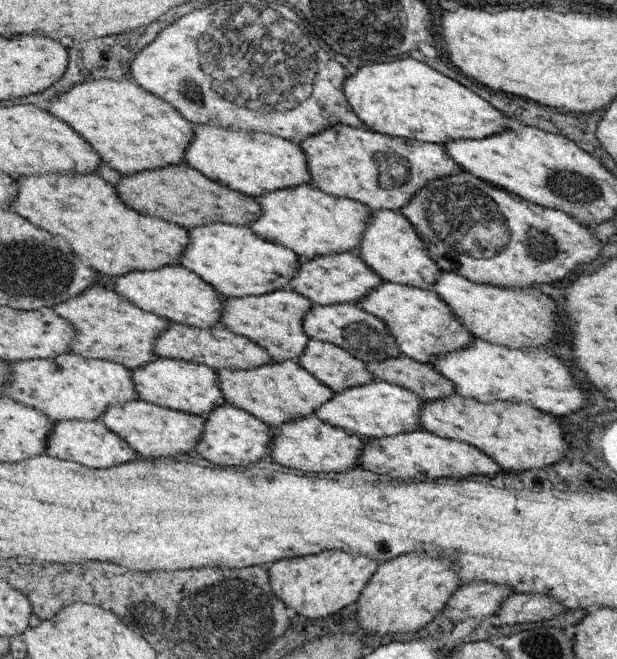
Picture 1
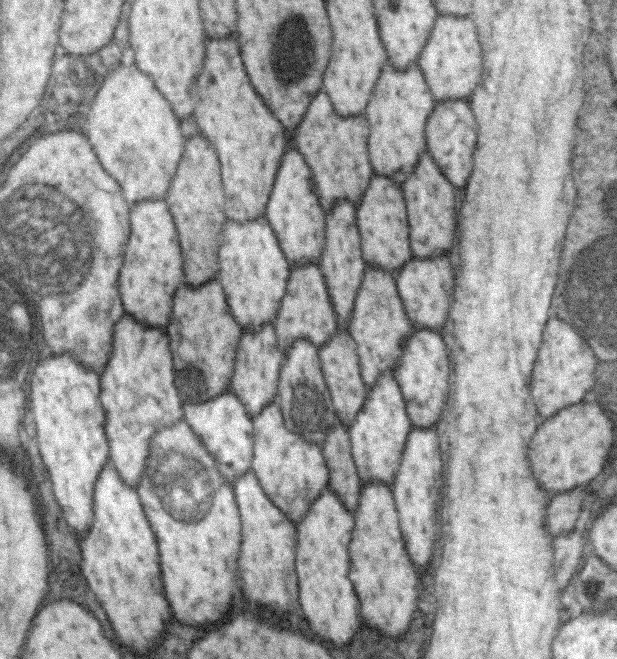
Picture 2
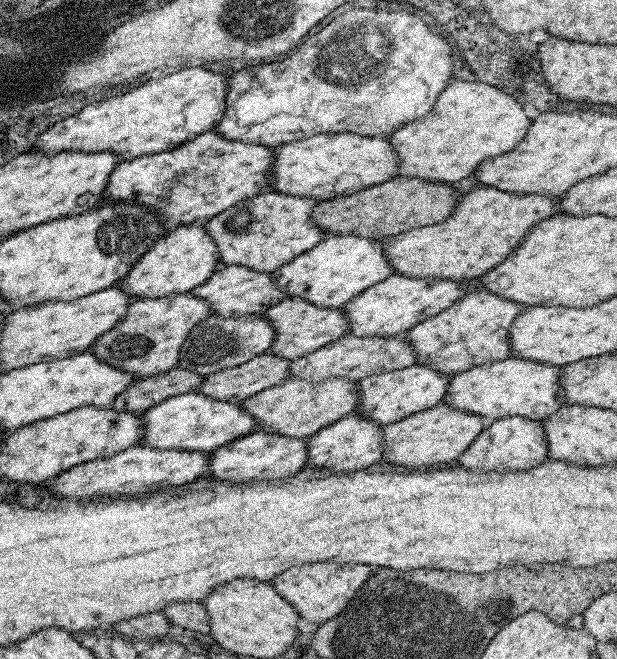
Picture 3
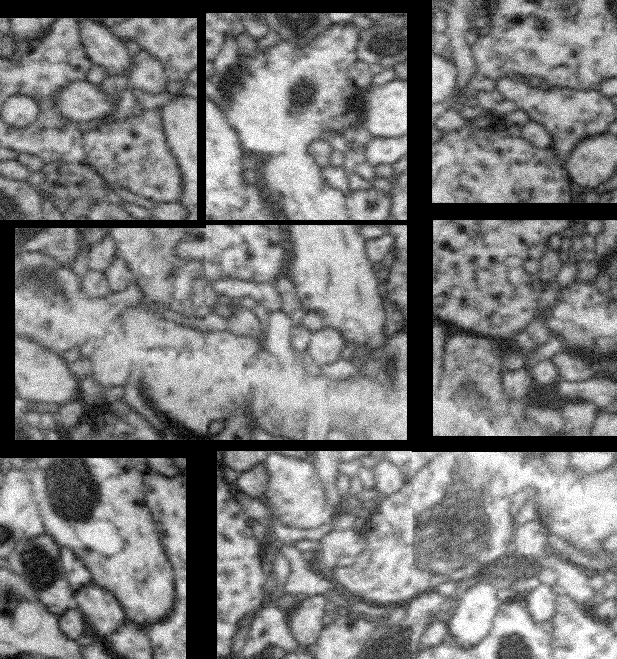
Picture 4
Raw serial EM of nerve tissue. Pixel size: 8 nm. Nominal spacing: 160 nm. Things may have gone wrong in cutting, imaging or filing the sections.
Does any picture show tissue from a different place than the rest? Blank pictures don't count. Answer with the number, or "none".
4

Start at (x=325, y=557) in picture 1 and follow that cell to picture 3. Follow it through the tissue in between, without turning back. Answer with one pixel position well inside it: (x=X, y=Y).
(x=319, y=592)

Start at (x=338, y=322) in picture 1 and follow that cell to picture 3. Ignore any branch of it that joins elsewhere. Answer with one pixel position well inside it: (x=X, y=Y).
(x=218, y=343)

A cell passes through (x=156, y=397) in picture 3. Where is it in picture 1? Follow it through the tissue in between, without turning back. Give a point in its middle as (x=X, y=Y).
(x=423, y=379)

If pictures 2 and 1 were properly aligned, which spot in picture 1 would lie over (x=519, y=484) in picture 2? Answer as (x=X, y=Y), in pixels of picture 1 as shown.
(x=429, y=561)

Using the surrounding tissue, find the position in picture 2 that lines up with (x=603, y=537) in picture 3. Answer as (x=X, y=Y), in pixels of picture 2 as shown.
(x=558, y=69)

